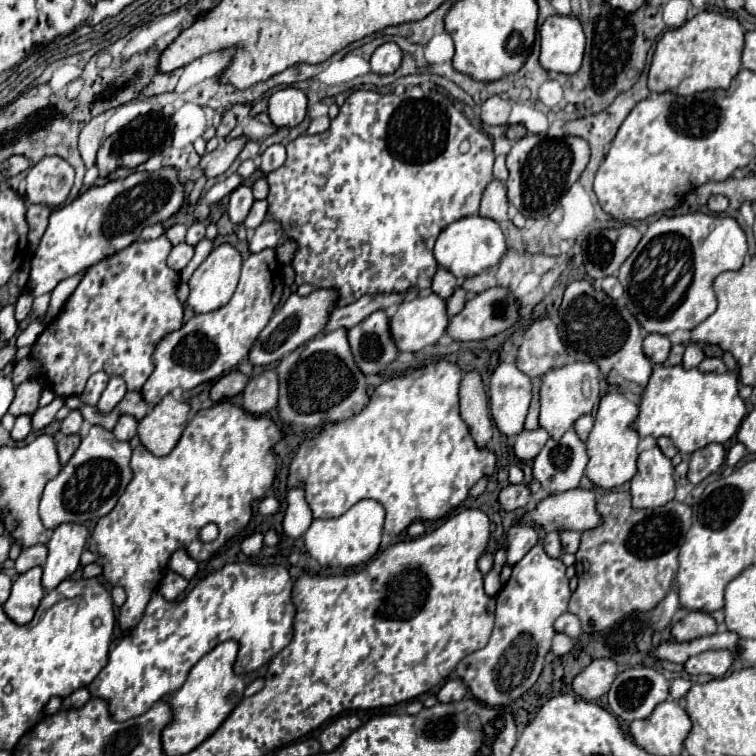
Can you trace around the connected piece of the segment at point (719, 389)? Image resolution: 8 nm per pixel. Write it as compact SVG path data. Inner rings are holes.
M658 366L642 392L640 412L632 430L636 430L640 438L666 436L680 452L692 454L710 442L724 444L730 440L738 432L744 416L746 406L738 396L738 376L734 372L702 374L698 368L686 370L684 366Z

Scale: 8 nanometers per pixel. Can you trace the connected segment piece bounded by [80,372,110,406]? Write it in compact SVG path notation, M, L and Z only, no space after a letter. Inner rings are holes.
M96 372L96 374L92 374L92 376L88 378L88 384L86 384L84 392L80 394L80 400L82 400L84 404L88 404L88 406L96 406L96 402L98 402L98 398L100 398L100 394L104 392L108 380L110 380L110 378L108 378L106 372Z

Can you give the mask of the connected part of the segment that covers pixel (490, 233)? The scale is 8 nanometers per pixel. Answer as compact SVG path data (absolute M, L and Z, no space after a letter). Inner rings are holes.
M474 214L474 216L464 216L460 220L448 224L448 228L444 228L440 232L440 236L436 240L434 256L436 256L436 262L440 266L448 268L456 278L470 278L470 276L484 272L486 268L498 264L504 250L506 250L506 238L504 238L500 224L492 218Z

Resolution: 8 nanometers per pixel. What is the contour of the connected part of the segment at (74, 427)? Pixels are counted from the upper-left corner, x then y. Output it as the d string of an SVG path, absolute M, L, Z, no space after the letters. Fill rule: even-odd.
M72 410L72 412L62 420L60 432L62 432L62 434L78 434L80 424L82 424L82 414L80 414L80 410Z

